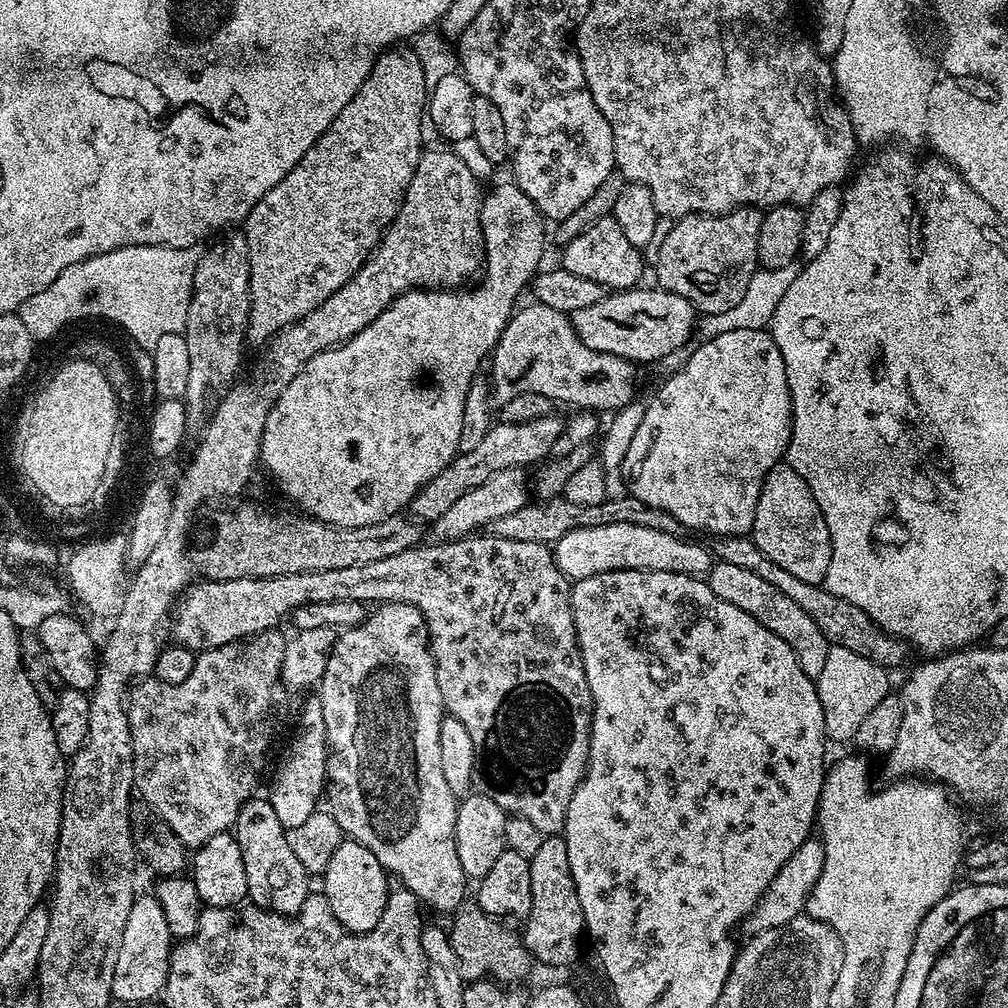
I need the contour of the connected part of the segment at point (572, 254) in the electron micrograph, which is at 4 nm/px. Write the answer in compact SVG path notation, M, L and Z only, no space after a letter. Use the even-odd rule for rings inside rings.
M612 215L595 222L588 230L582 231L576 238L562 248L564 260L562 267L570 270L570 274L579 274L582 278L590 278L590 282L598 282L606 290L623 290L625 288L635 288L641 283L644 276L645 257L641 249L634 246L634 242L626 239L626 234L622 234L622 229L618 227L618 222Z

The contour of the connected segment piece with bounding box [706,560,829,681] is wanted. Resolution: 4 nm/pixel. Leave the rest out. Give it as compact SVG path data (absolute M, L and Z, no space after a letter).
M716 560L708 569L706 579L710 590L714 590L714 594L718 594L722 602L730 602L730 606L746 610L746 614L750 614L750 618L756 619L757 622L762 622L762 626L766 626L770 634L778 634L778 638L782 638L782 642L786 642L786 646L794 650L798 666L806 670L810 679L818 680L825 669L829 642L822 634L822 630L814 626L814 618L810 618L806 610L801 610L798 602L786 598L786 594L782 594L778 586L770 586L766 578L758 578L758 574L754 574L753 571L746 570L743 566L734 566L731 562Z

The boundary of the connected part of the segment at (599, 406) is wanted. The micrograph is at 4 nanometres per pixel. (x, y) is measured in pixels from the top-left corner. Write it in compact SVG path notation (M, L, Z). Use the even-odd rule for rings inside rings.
M535 300L513 313L491 353L491 360L488 373L491 395L500 404L522 393L536 393L580 410L615 412L635 399L638 370L633 361L591 350L577 337L567 313Z

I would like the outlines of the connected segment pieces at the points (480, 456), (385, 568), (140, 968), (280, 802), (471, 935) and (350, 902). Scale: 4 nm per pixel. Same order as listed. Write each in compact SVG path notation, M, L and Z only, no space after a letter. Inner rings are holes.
M556 415L534 418L534 422L525 424L493 423L485 438L474 450L457 454L445 468L434 474L434 478L430 478L430 482L426 482L426 486L422 486L422 490L418 490L410 505L411 515L420 522L431 522L442 518L442 514L446 514L446 510L450 510L450 506L454 506L454 502L458 502L458 498L466 494L466 490L482 486L482 482L486 482L486 478L492 477L498 470L527 469L528 464L536 466L549 459L558 434L562 434L564 429L565 417Z
M473 534L462 536L458 540L431 543L428 545L425 543L423 546L417 546L410 550L402 550L402 554L394 554L394 558L382 558L379 562L366 562L366 566L346 566L342 570L299 572L289 576L251 576L237 580L205 579L200 582L204 584L196 586L194 584L183 593L182 599L170 620L171 639L182 647L189 648L191 652L199 654L211 648L237 643L249 636L255 636L257 632L275 629L279 625L276 624L279 620L287 621L292 613L304 604L342 602L343 600L357 600L365 605L371 600L413 604L422 614L428 627L428 647L432 650L436 677L438 678L438 690L442 690L445 713L458 718L458 722L462 722L466 726L467 732L470 733L470 739L474 742L472 783L475 791L486 798L494 798L494 802L498 802L498 806L505 814L526 818L544 837L563 833L570 798L574 796L574 790L582 782L584 772L588 768L588 747L592 733L592 695L590 694L590 686L586 682L584 663L580 657L580 645L576 642L570 581L557 566L553 549L547 544L510 542L510 538L494 538L487 534Z
M137 895L130 906L130 918L126 918L126 926L122 930L122 946L118 949L118 963L114 969L113 1001L140 1004L161 995L168 981L168 963L173 947L166 914L162 914L162 906L155 895Z
M312 698L304 704L304 713L300 716L300 733L292 740L276 777L272 780L270 799L274 806L274 814L278 814L278 822L282 822L285 830L306 822L310 814L318 811L319 802L326 792L328 774L328 735L322 718L322 706L319 699Z
M475 902L465 903L457 908L451 920L452 949L458 958L464 981L493 978L498 982L520 982L520 979L534 967L532 954L524 945L521 933L511 932L504 925L507 923L501 922L497 917L486 915Z
M344 839L330 857L330 866L322 874L322 891L330 902L330 910L334 910L334 918L342 922L342 926L351 932L369 932L382 922L382 910L386 910L386 902L390 891L389 873L357 840Z

